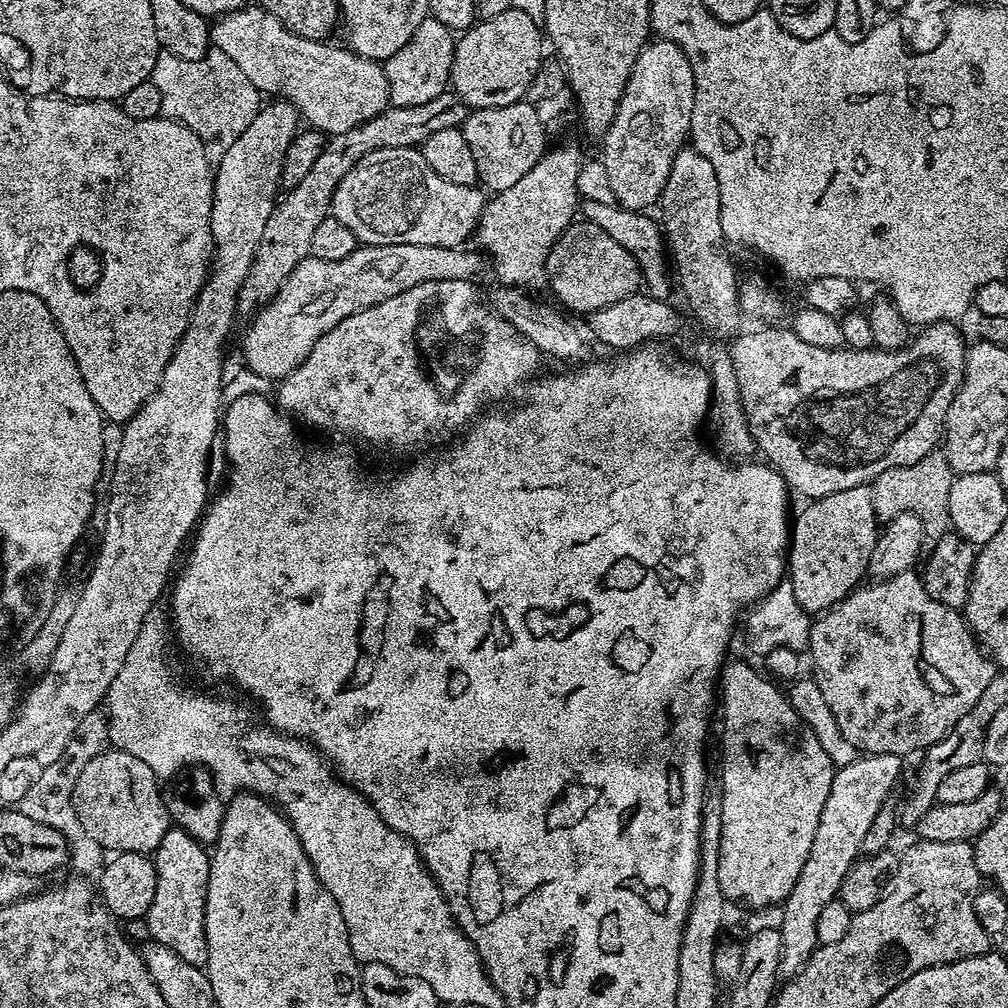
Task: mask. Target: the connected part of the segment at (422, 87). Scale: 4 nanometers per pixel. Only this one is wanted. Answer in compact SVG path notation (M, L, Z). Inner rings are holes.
M431 18L424 20L422 26L414 30L410 42L406 42L406 46L398 50L398 54L383 61L389 101L397 108L413 108L422 106L422 102L430 102L430 98L438 98L438 94L449 91L455 49L456 40L452 29Z

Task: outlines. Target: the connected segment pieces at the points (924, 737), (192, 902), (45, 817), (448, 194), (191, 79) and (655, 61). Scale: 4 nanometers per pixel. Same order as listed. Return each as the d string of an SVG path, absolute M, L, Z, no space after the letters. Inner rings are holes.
M915 571L903 572L890 577L889 580L868 582L857 587L855 592L849 592L845 600L839 600L833 608L811 621L806 652L807 655L812 655L816 684L821 688L839 730L849 742L864 754L894 754L901 758L907 758L911 752L919 753L932 744L938 743L956 725L958 718L962 718L962 714L966 714L966 710L970 710L970 706L974 706L974 702L982 698L986 686L990 686L990 682L996 677L998 671L991 655L976 643L976 638L968 629L968 622L963 615L957 609L930 598L921 577Z
M175 826L169 827L168 833L156 847L154 853L156 865L156 889L154 902L147 914L151 939L157 940L162 946L170 946L178 958L190 962L190 966L204 968L208 962L208 947L206 946L206 898L208 897L208 879L210 878L210 852L205 845L199 844L190 834L186 834Z
M101 707L95 708L82 718L73 737L66 744L66 749L59 755L57 762L43 770L36 782L27 788L26 794L20 799L18 810L31 818L34 822L57 829L64 837L68 838L70 864L74 866L77 875L91 883L99 883L106 863L106 850L90 834L78 820L76 807L73 805L74 788L78 784L78 777L92 758L109 749L109 720L107 711Z
M419 147L383 148L366 154L366 158L362 158L362 162L358 162L342 182L338 182L331 215L342 222L346 230L353 232L361 245L458 248L469 243L485 205L486 196L479 187L446 182L446 178L430 170Z
M213 47L199 58L177 56L175 52L161 51L154 62L150 79L162 96L160 116L165 120L178 120L187 128L194 129L205 145L216 154L223 154L240 137L242 130L246 130L246 126L254 122L262 107L262 93L254 86L254 82L250 82L250 78L246 78L246 74L238 70L237 64L230 62L230 58L226 58L223 50L217 47Z
M659 38L645 44L634 62L634 70L626 82L626 90L622 94L620 104L616 107L614 122L602 137L604 143L602 160L607 165L610 188L619 207L639 212L651 209L651 204L653 207L659 201L666 186L666 178L670 178L670 166L674 166L678 150L685 147L692 131L695 93L694 70L690 70L690 62L679 46Z

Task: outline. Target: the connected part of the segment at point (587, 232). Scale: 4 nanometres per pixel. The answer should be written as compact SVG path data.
M573 222L550 250L546 284L552 287L553 294L569 313L587 314L606 306L614 306L614 302L622 302L622 298L627 296L637 295L642 277L640 266L630 251L610 238L610 234L606 234L601 226L589 222Z

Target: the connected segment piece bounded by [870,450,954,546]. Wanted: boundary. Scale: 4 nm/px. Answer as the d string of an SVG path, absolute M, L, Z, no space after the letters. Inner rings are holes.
M937 450L926 454L922 462L914 462L914 466L898 466L878 474L870 487L876 498L876 515L881 521L887 522L900 512L922 511L924 521L924 538L929 545L936 544L949 531L948 503L950 502L950 486L954 473L950 462L946 462L943 451Z

